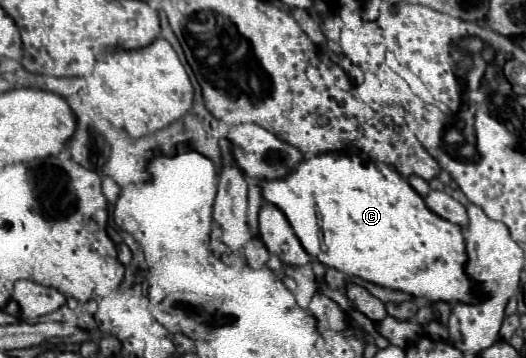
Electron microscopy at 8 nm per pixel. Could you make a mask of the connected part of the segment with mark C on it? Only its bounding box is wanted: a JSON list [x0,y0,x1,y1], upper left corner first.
[259,153,475,303]

